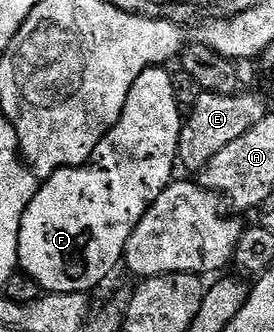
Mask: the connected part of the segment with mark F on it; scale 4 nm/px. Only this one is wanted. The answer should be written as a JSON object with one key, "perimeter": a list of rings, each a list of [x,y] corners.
{"perimeter":[[[150,66],[143,72],[143,76],[139,76],[139,80],[135,80],[135,84],[131,84],[131,92],[127,96],[127,104],[123,108],[123,112],[119,116],[119,120],[109,129],[107,136],[101,138],[101,142],[95,148],[95,152],[89,157],[87,162],[82,166],[70,166],[68,170],[57,170],[50,178],[44,179],[38,185],[35,196],[27,204],[27,208],[23,212],[23,220],[21,221],[21,231],[19,232],[19,252],[17,253],[17,261],[20,269],[24,273],[30,274],[36,282],[41,285],[42,291],[50,294],[62,294],[63,292],[75,292],[76,294],[84,294],[93,292],[93,289],[112,272],[116,266],[122,265],[125,249],[127,248],[127,240],[131,236],[131,232],[139,224],[139,220],[143,220],[145,213],[151,208],[151,204],[161,193],[169,187],[169,183],[174,181],[173,165],[178,165],[177,145],[179,144],[179,136],[183,125],[183,110],[181,114],[181,106],[177,103],[177,86],[173,83],[173,78],[168,74],[168,69],[160,66]]]}

